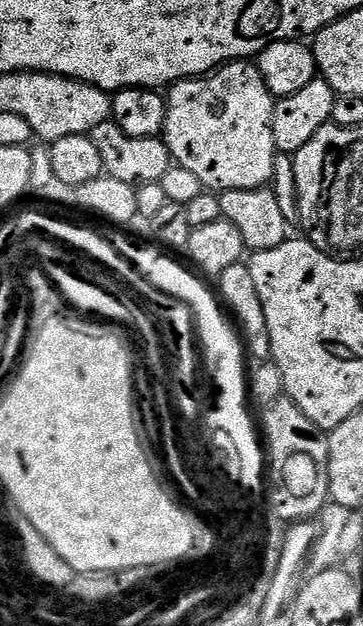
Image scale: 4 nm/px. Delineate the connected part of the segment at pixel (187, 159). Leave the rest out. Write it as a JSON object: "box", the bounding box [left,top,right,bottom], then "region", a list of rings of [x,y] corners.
{"box":[163,61,279,191],"region":[[[252,61],[230,62],[211,74],[200,78],[184,78],[182,82],[175,82],[168,87],[163,140],[174,163],[199,176],[206,191],[260,190],[274,181],[279,155],[273,139],[274,105],[275,99]]]}

